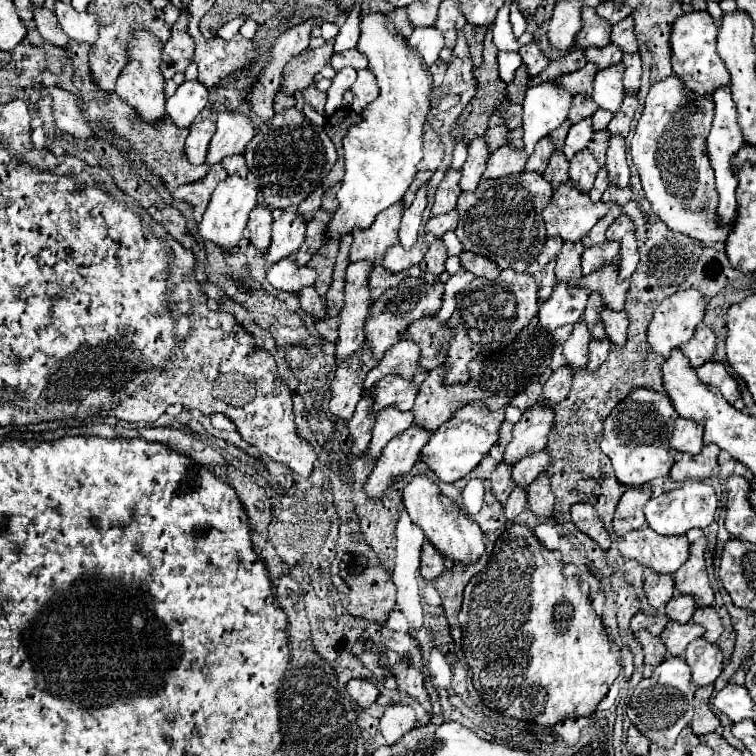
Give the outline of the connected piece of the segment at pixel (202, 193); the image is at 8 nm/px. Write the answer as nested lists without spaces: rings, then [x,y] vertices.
[[[216,164],[216,166],[210,168],[210,172],[208,172],[208,176],[206,176],[204,180],[176,188],[176,190],[172,192],[172,198],[174,198],[174,200],[188,202],[188,204],[192,206],[192,210],[194,210],[192,216],[194,216],[194,220],[196,220],[196,224],[198,224],[198,222],[202,220],[202,214],[204,214],[204,210],[206,210],[206,206],[208,206],[208,202],[210,202],[210,196],[212,196],[212,192],[214,192],[214,188],[216,188],[222,180],[226,180],[226,176],[228,176],[228,174],[226,174],[226,170],[222,168],[222,164]]]

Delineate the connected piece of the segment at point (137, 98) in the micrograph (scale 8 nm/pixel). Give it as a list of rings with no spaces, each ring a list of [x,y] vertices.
[[[136,30],[130,40],[130,62],[122,70],[122,76],[116,82],[116,94],[136,110],[138,120],[146,124],[158,124],[166,118],[166,96],[164,96],[164,76],[160,72],[160,50],[162,42],[156,40],[146,30]]]

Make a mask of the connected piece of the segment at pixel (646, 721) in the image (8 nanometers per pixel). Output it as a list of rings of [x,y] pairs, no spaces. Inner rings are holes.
[[[666,656],[666,660],[658,668],[654,668],[654,674],[650,678],[644,678],[634,688],[634,694],[628,698],[626,704],[628,718],[650,742],[672,748],[682,728],[692,722],[694,690],[696,688],[690,680],[690,666],[678,656]]]

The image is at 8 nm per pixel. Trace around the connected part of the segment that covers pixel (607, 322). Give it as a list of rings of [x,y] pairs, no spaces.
[[[602,310],[602,324],[604,324],[604,330],[606,330],[606,338],[612,342],[612,346],[620,348],[626,342],[628,316],[624,312]]]

